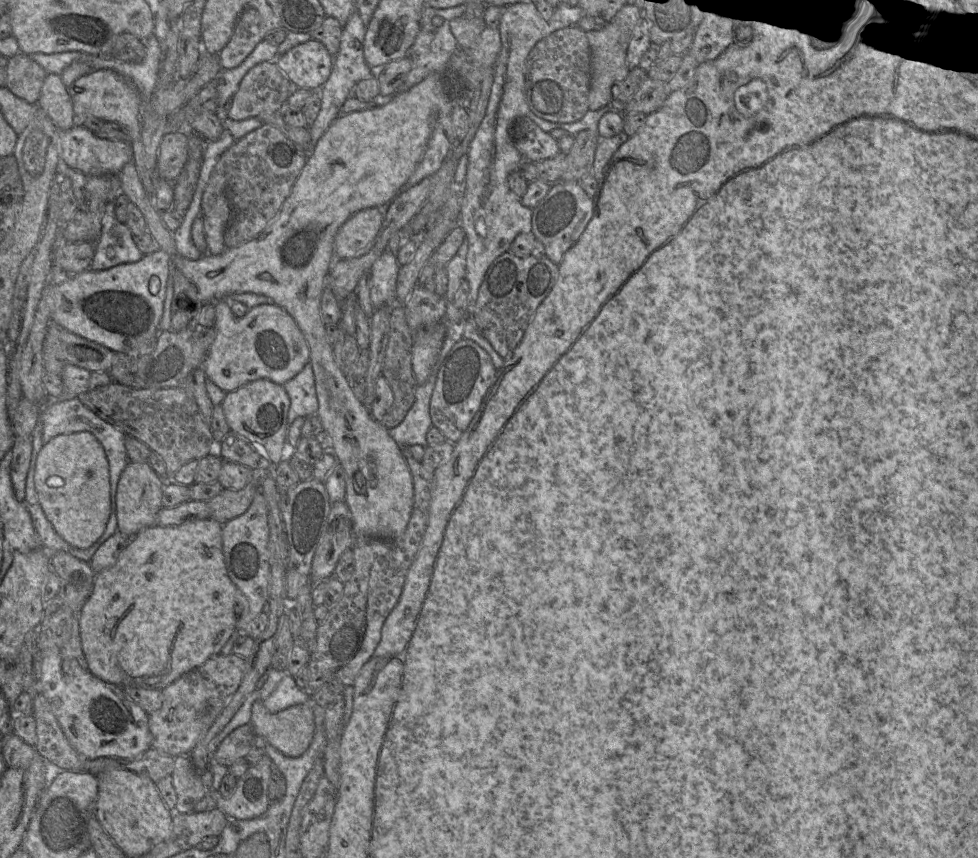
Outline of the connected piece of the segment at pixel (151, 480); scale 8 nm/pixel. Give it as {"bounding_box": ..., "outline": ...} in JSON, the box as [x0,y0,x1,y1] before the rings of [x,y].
{"bounding_box":[117,462,164,537],"outline":[[[129,462],[122,471],[117,486],[117,531],[133,537],[142,529],[155,525],[157,515],[163,507],[164,486],[148,462]]]}

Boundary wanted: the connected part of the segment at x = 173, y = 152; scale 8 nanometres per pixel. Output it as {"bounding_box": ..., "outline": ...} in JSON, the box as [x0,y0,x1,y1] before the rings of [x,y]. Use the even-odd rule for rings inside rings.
{"bounding_box":[157,131,188,182],"outline":[[[179,131],[166,133],[158,149],[157,175],[173,182],[188,158],[188,137]]]}

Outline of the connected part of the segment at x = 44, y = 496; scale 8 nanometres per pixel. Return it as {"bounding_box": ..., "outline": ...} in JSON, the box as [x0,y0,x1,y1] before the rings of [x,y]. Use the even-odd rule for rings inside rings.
{"bounding_box":[34,434,110,549],"outline":[[[61,434],[44,444],[36,459],[34,483],[45,516],[69,545],[85,549],[101,537],[110,515],[109,464],[94,435]]]}

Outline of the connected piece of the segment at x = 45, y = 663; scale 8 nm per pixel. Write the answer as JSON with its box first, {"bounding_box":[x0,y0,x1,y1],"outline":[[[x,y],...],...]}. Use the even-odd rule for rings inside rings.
{"bounding_box":[38,651,152,760],"outline":[[[50,651],[42,655],[38,692],[41,692],[49,701],[53,713],[70,744],[87,759],[133,760],[152,745],[148,714],[126,696],[123,688],[96,677],[87,668],[82,667],[78,660],[64,658],[60,651]]]}

